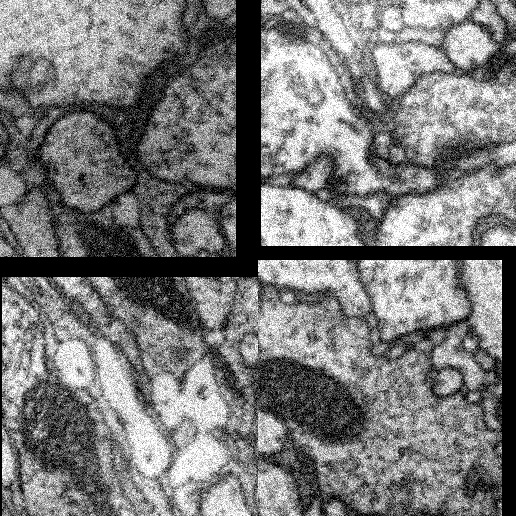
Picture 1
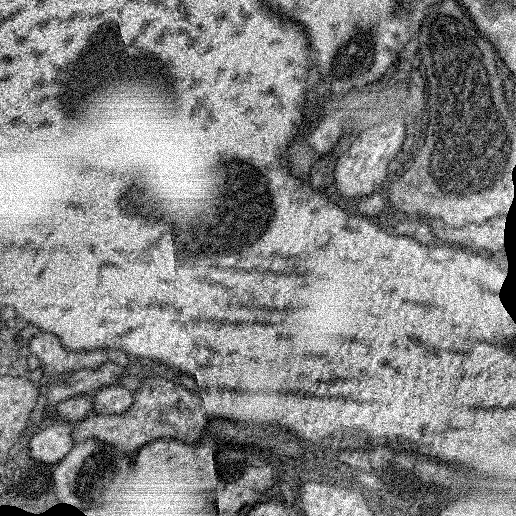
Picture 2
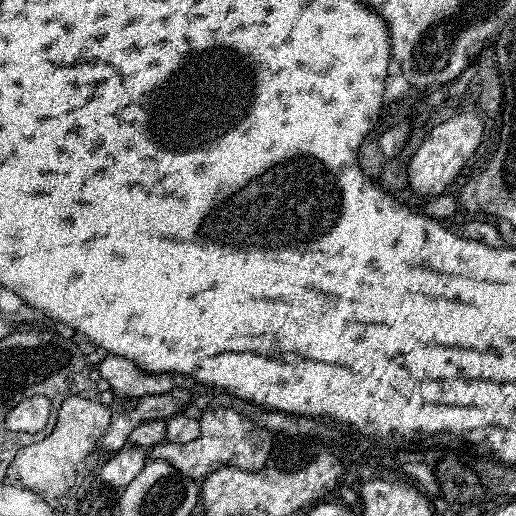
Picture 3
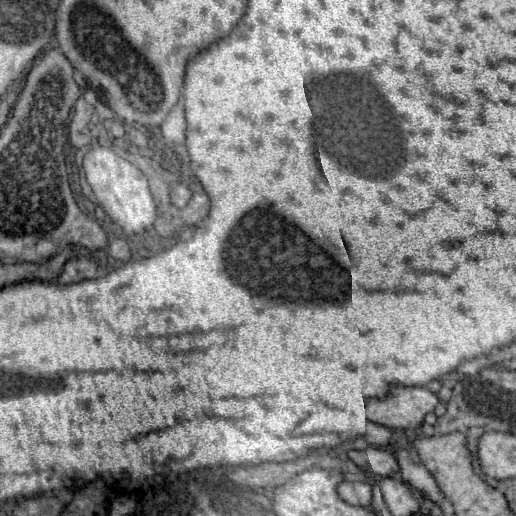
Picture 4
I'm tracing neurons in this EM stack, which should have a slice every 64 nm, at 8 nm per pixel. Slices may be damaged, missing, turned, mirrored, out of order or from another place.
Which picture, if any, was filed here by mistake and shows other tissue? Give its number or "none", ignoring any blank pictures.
1

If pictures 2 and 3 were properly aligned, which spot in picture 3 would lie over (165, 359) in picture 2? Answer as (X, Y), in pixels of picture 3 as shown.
(233, 390)

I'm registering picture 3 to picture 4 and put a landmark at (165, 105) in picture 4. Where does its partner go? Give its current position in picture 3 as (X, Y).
(412, 61)

